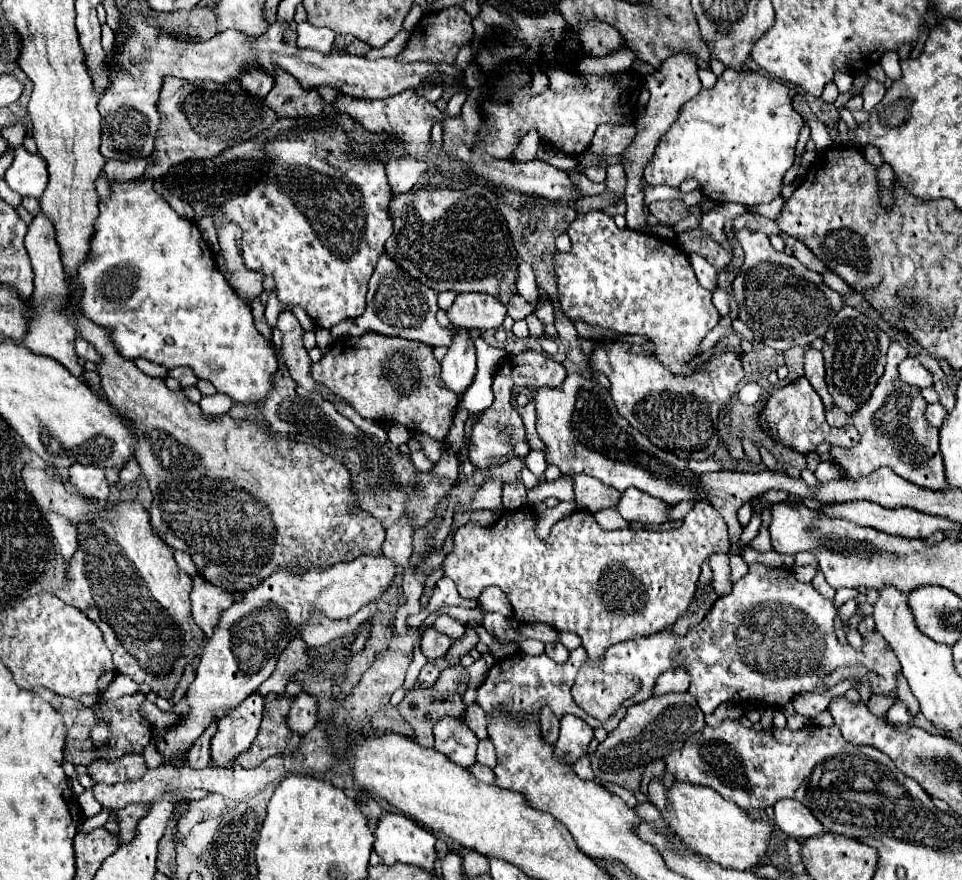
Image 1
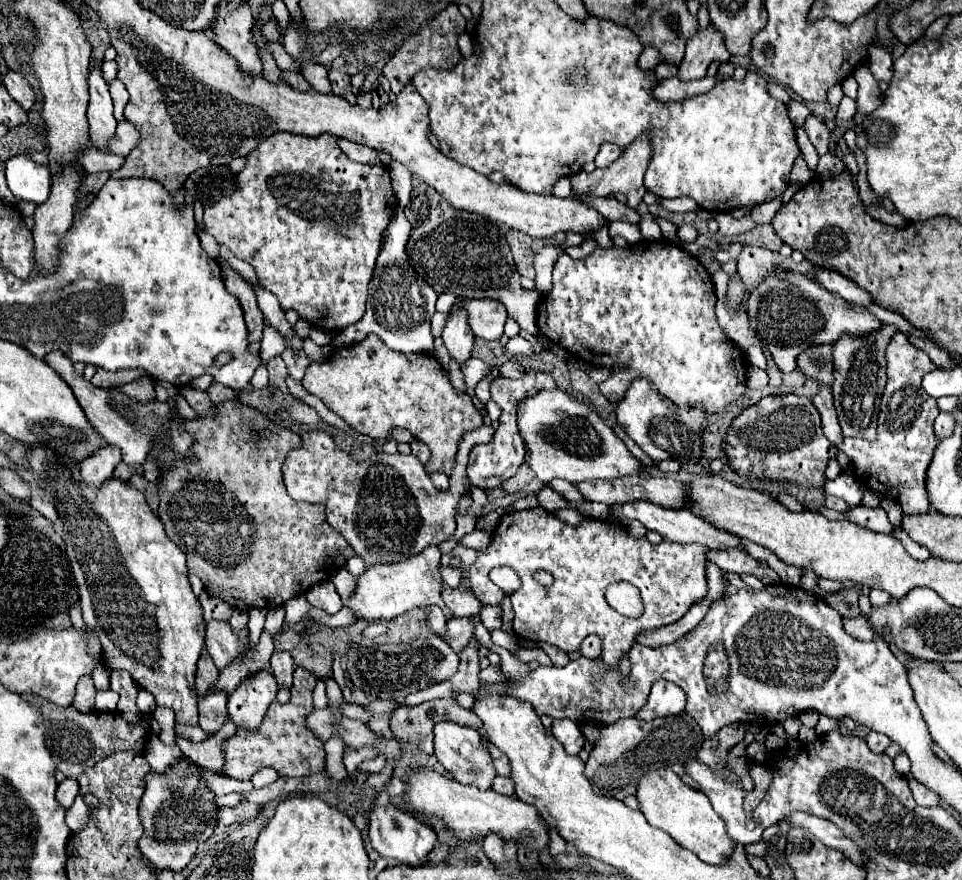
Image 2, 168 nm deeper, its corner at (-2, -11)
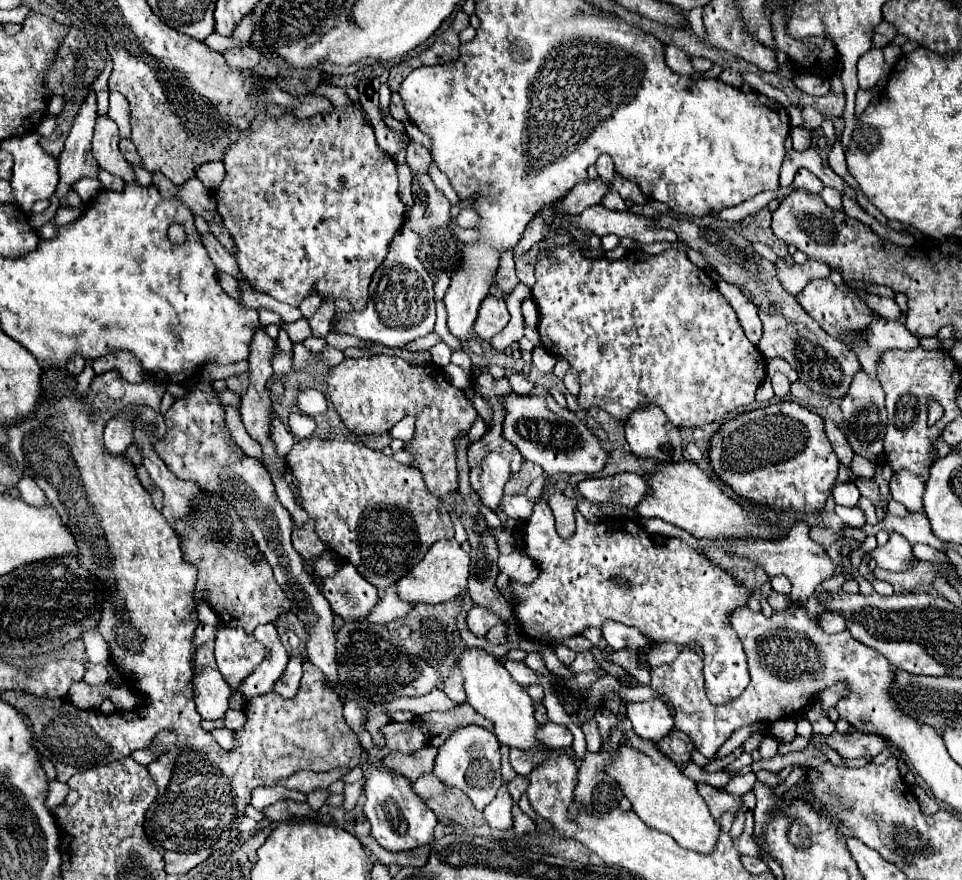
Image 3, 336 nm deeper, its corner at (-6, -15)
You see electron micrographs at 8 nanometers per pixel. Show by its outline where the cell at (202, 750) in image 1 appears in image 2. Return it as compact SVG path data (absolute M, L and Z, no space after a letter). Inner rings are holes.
M216 692L216 694L210 694L198 702L200 728L206 734L216 734L222 728L222 724L226 722L226 718L228 718L226 698L228 696L224 692Z

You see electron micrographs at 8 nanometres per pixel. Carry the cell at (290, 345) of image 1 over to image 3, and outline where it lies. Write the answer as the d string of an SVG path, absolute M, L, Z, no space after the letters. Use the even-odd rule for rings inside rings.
M212 232L200 234L200 242L202 242L204 248L208 250L208 256L212 258L212 262L216 264L216 268L218 268L220 272L228 272L228 274L232 274L234 278L242 278L242 280L244 280L244 276L240 276L240 272L238 272L236 258L226 252L226 248L212 236Z

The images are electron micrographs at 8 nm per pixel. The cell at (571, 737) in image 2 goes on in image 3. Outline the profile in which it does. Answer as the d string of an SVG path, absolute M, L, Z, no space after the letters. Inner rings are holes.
M554 722L540 724L538 732L536 732L536 740L540 740L540 744L544 744L548 748L554 748L554 750L572 746L572 734L570 734L570 730L566 726L554 724Z

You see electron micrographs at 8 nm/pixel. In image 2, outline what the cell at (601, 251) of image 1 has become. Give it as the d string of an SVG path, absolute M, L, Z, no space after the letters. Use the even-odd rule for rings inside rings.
M642 240L626 248L598 246L582 260L560 256L554 266L554 288L538 306L538 326L544 334L556 332L556 342L584 362L614 370L614 374L600 384L608 400L620 400L632 378L646 376L656 384L662 396L678 406L700 406L708 414L714 414L744 394L746 370L750 366L744 352L720 330L714 316L714 304L716 294L712 278L696 256L664 240Z

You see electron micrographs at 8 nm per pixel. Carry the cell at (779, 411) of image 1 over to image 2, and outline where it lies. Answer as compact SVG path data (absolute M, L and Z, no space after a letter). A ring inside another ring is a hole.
M796 394L766 396L758 404L746 408L728 428L724 452L730 466L740 476L790 480L808 488L820 488L828 464L828 448L832 444L822 432L820 414L814 404Z

